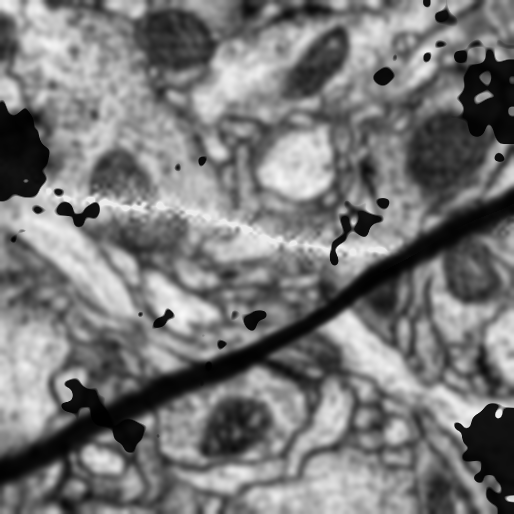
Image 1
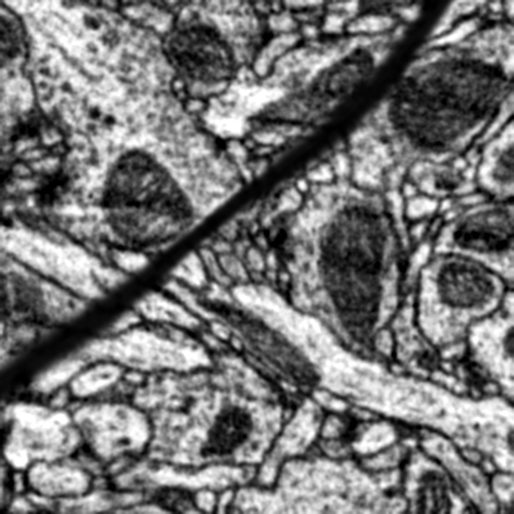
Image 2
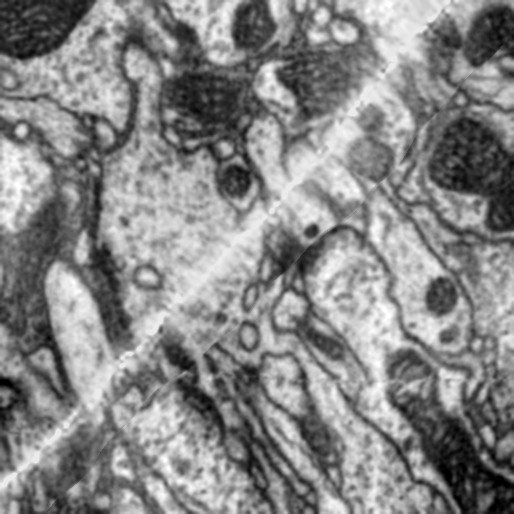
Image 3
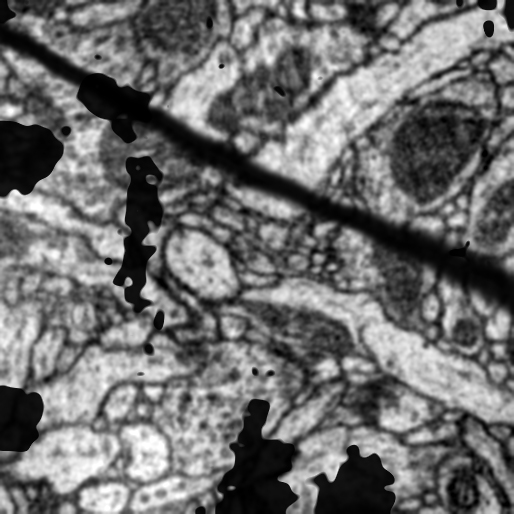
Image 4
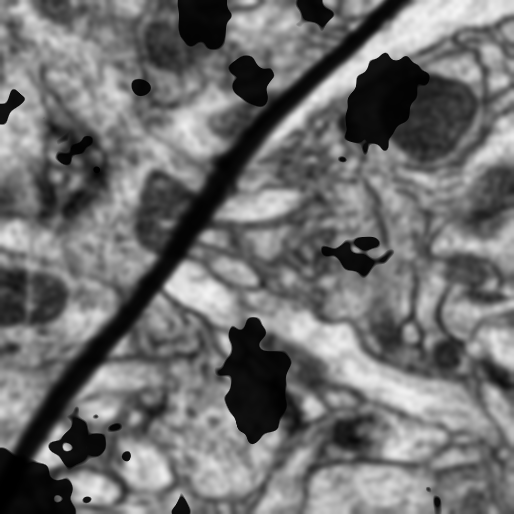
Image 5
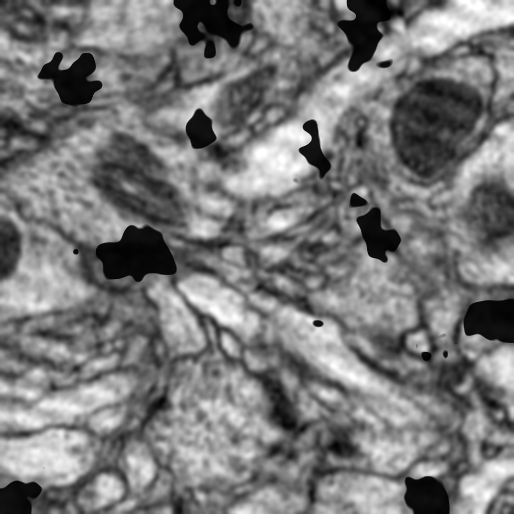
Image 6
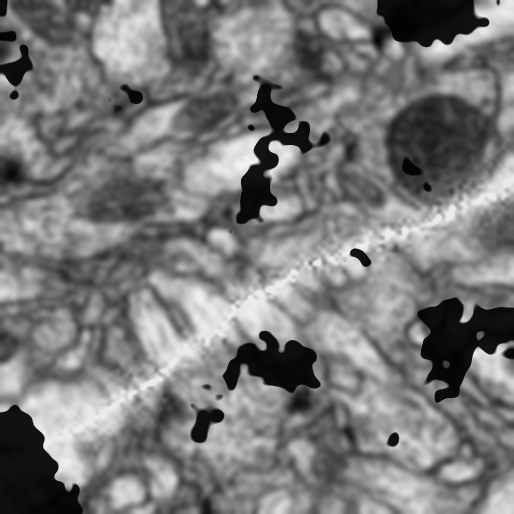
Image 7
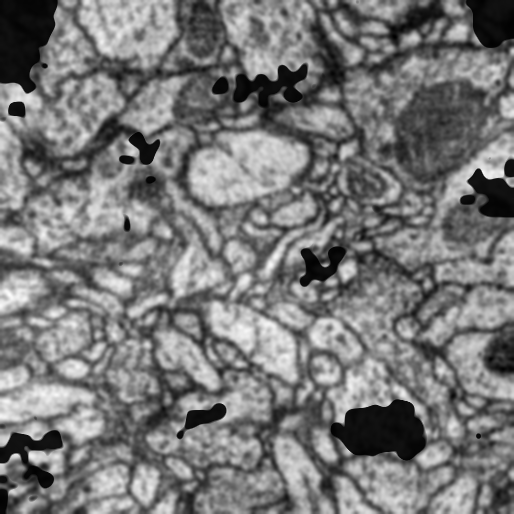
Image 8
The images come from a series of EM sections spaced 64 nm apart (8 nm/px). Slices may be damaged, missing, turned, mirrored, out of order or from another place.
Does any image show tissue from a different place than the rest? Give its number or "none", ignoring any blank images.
3

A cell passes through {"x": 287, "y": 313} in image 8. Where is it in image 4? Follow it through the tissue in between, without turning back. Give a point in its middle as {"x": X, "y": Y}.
{"x": 251, "y": 280}

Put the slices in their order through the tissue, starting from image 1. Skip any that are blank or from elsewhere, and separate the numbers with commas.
1, 2, 4, 5, 6, 7, 8

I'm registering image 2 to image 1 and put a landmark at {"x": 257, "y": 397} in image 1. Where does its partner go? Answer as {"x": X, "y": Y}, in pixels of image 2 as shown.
{"x": 249, "y": 404}

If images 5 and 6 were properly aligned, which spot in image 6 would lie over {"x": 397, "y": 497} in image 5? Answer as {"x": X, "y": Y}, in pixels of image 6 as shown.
{"x": 379, "y": 509}

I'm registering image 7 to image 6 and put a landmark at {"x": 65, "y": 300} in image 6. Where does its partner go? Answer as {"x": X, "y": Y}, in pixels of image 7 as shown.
{"x": 47, "y": 293}

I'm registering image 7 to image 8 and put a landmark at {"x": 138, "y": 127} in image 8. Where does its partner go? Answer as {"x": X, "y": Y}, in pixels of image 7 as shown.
{"x": 124, "y": 151}

